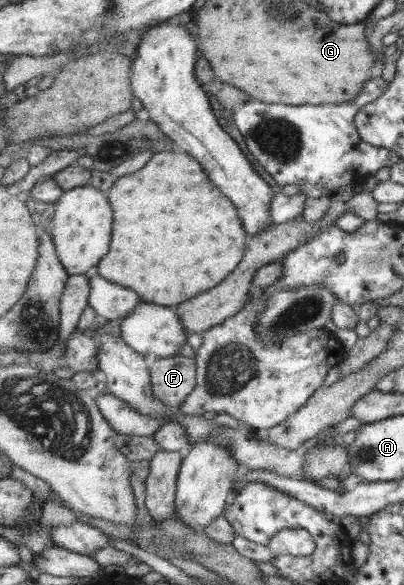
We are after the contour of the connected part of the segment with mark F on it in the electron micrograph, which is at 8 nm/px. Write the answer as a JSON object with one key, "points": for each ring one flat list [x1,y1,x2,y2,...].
{"points":[[177,353,174,356,149,360,153,392,167,406,181,407,196,389,196,361]]}

